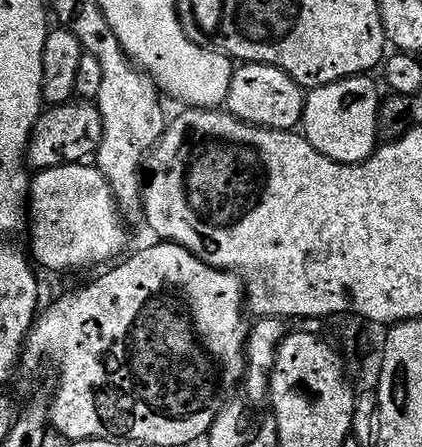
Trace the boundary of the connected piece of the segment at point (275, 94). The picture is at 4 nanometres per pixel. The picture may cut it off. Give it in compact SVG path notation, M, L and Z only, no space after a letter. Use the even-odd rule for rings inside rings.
M240 63L231 73L226 111L236 120L272 130L291 130L303 119L304 89L298 80L276 64Z

